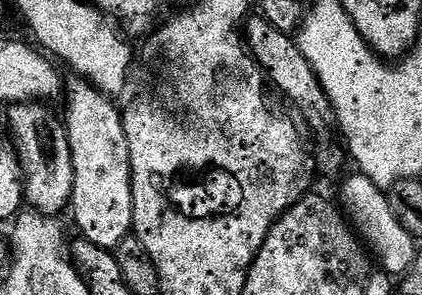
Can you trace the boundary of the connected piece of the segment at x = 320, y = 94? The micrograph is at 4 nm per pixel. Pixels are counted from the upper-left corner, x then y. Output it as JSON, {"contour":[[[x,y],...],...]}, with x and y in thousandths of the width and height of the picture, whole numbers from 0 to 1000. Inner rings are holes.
{"contour":[[[595,54],[581,75],[581,139],[623,237],[630,275],[649,302],[654,292],[709,369],[706,397],[713,414],[718,397],[720,431],[727,424],[737,441],[775,441],[782,427],[796,424],[789,353],[770,298],[761,298],[761,271],[751,271],[751,244],[742,244],[732,203],[723,203],[706,139],[692,119],[659,105],[621,54],[604,61]]]}

